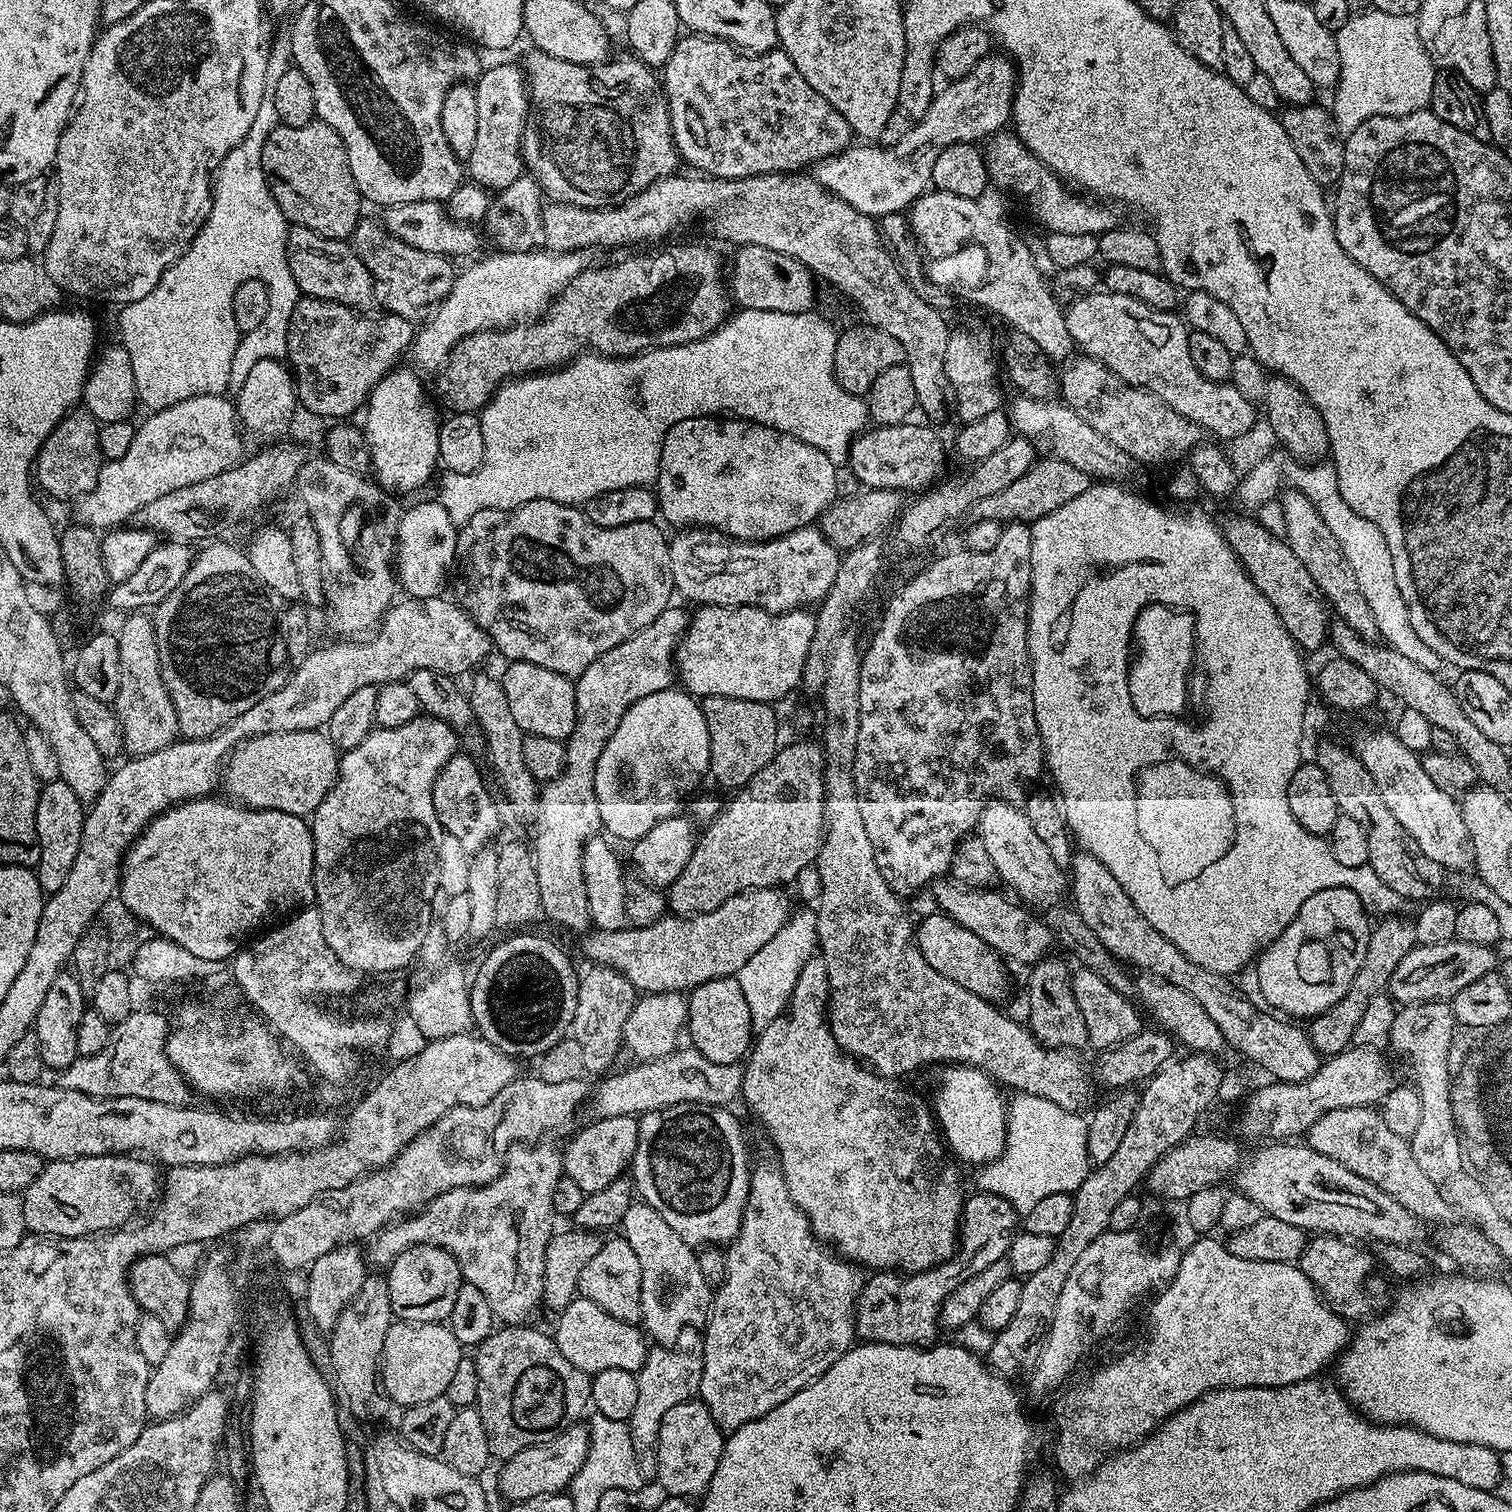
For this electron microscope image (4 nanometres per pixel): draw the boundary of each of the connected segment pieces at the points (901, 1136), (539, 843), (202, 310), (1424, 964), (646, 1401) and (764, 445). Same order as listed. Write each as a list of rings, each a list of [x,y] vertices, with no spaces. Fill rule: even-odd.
[[[814,954],[806,962],[806,966],[802,966],[802,974],[798,974],[798,982],[794,982],[794,990],[788,996],[787,1008],[784,1009],[782,1014],[778,1014],[778,1018],[774,1018],[774,1022],[770,1022],[770,1026],[759,1029],[758,1035],[755,1037],[754,1043],[746,1057],[746,1063],[743,1065],[744,1090],[742,1093],[742,1100],[745,1100],[745,1102],[752,1107],[753,1114],[760,1119],[760,1124],[764,1127],[765,1134],[772,1139],[772,1144],[776,1147],[776,1156],[780,1159],[780,1164],[778,1163],[778,1171],[786,1182],[786,1190],[790,1190],[790,1198],[806,1214],[806,1218],[812,1227],[812,1233],[814,1233],[820,1240],[824,1241],[825,1245],[831,1246],[837,1253],[839,1253],[841,1257],[843,1257],[843,1259],[857,1266],[863,1266],[865,1269],[867,1269],[866,1267],[872,1268],[868,1270],[899,1270],[907,1274],[910,1272],[924,1272],[928,1268],[936,1267],[937,1264],[944,1264],[948,1260],[951,1260],[958,1251],[958,1237],[961,1231],[962,1217],[964,1215],[966,1191],[964,1192],[963,1186],[960,1185],[960,1172],[955,1168],[957,1165],[954,1163],[953,1157],[946,1151],[946,1141],[937,1125],[933,1105],[929,1103],[929,1101],[927,1104],[927,1102],[924,1101],[918,1093],[911,1092],[911,1090],[904,1085],[904,1082],[901,1082],[899,1079],[891,1076],[879,1076],[877,1072],[872,1071],[871,1068],[865,1066],[861,1063],[861,1061],[857,1060],[855,1056],[848,1055],[848,1053],[840,1047],[840,1043],[834,1038],[834,1034],[832,1033],[832,1029],[830,1027],[829,1017],[826,1015],[827,1008],[828,975],[826,974],[826,962],[824,961],[823,956]]]
[[[669,606],[626,642],[606,650],[582,675],[575,677],[576,721],[564,746],[566,762],[562,774],[539,789],[536,797],[536,837],[530,840],[534,866],[538,870],[538,894],[543,919],[568,932],[589,931],[586,882],[582,874],[582,854],[586,842],[601,831],[598,798],[594,794],[594,774],[598,758],[622,714],[646,694],[658,694],[673,687],[674,657],[681,636],[688,629],[689,613]]]
[[[284,26],[273,37],[268,49],[265,71],[265,85],[262,86],[262,106],[258,106],[258,114],[254,117],[254,126],[250,126],[246,138],[226,154],[219,168],[214,173],[212,185],[212,205],[206,222],[198,230],[198,234],[190,242],[190,246],[162,274],[158,286],[146,294],[146,298],[138,298],[138,302],[130,302],[119,309],[120,336],[126,354],[130,354],[130,362],[134,365],[134,382],[136,394],[141,405],[148,410],[168,408],[172,404],[182,402],[195,396],[223,396],[231,385],[232,367],[235,352],[239,349],[242,333],[234,322],[234,290],[247,280],[260,280],[270,290],[270,307],[268,307],[268,324],[276,328],[290,330],[290,318],[294,314],[294,306],[302,298],[300,287],[294,282],[294,274],[290,274],[290,266],[286,258],[286,238],[290,227],[285,220],[278,202],[270,194],[270,186],[266,182],[266,174],[262,170],[262,146],[276,125],[280,123],[278,110],[274,107],[274,95],[277,83],[292,67],[293,40],[291,27]]]
[[[1457,939],[1442,946],[1417,946],[1398,962],[1398,970],[1394,970],[1387,991],[1400,1006],[1448,1000],[1462,990],[1462,986],[1470,986],[1470,982],[1497,971],[1498,956],[1494,953],[1492,948]]]
[[[656,1346],[649,1351],[646,1362],[640,1367],[640,1371],[636,1373],[638,1402],[634,1405],[634,1414],[630,1414],[630,1418],[626,1423],[630,1430],[630,1442],[634,1442],[634,1458],[638,1458],[638,1470],[641,1477],[655,1477],[656,1443],[662,1426],[662,1418],[666,1418],[666,1410],[670,1410],[670,1406],[678,1406],[678,1402],[691,1400],[699,1393],[703,1365],[704,1357],[699,1351],[683,1352],[680,1346]]]
[[[699,416],[693,420],[678,422],[666,434],[664,445],[660,451],[660,472],[656,475],[654,491],[659,515],[661,517],[665,516],[672,524],[680,524],[676,526],[711,528],[715,531],[723,532],[724,535],[730,536],[734,540],[763,542],[772,540],[775,536],[785,536],[788,532],[797,532],[799,528],[815,525],[823,513],[838,499],[838,493],[836,493],[836,472],[838,472],[838,466],[834,462],[830,462],[830,458],[826,458],[826,454],[822,454],[822,450],[818,450],[790,434],[774,430],[765,424],[755,424],[753,420],[741,420],[739,418],[719,420]]]

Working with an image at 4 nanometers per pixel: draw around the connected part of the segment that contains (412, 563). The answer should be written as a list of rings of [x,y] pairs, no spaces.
[[[435,499],[416,504],[400,517],[396,531],[394,571],[409,597],[441,595],[444,579],[449,579],[456,562],[458,525],[450,522],[450,514]]]

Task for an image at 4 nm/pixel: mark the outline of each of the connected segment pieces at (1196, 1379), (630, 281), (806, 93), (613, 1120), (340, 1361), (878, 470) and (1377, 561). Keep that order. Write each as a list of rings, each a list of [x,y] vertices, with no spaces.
[[[1196,1238],[1196,1241],[1187,1249],[1183,1249],[1180,1265],[1176,1276],[1164,1285],[1162,1291],[1147,1305],[1154,1312],[1154,1331],[1159,1336],[1150,1338],[1149,1348],[1140,1348],[1140,1352],[1132,1352],[1132,1356],[1124,1356],[1117,1364],[1112,1364],[1108,1372],[1100,1372],[1092,1384],[1088,1384],[1088,1392],[1082,1397],[1082,1402],[1077,1408],[1069,1412],[1060,1412],[1056,1416],[1056,1468],[1064,1476],[1084,1478],[1100,1467],[1106,1454],[1115,1453],[1117,1450],[1127,1450],[1140,1443],[1145,1436],[1151,1436],[1165,1420],[1182,1411],[1188,1404],[1193,1404],[1198,1397],[1213,1392],[1216,1388],[1277,1388],[1290,1386],[1303,1380],[1311,1380],[1321,1375],[1324,1367],[1331,1365],[1340,1353],[1348,1346],[1350,1339],[1349,1321],[1341,1317],[1326,1302],[1319,1288],[1310,1277],[1295,1263],[1283,1264],[1282,1262],[1250,1262],[1246,1258],[1234,1258],[1230,1250],[1216,1238]]]
[[[680,244],[677,248],[668,248],[665,252],[656,252],[653,256],[632,256],[629,260],[620,260],[617,264],[608,264],[605,268],[589,267],[587,270],[580,272],[578,278],[574,278],[569,284],[556,295],[555,300],[548,305],[548,311],[543,313],[539,318],[533,319],[531,322],[520,322],[515,326],[506,328],[490,328],[486,332],[475,332],[467,336],[465,340],[459,340],[456,349],[448,356],[448,360],[435,373],[436,376],[436,392],[440,395],[439,403],[449,409],[449,413],[470,412],[479,413],[484,405],[488,403],[495,392],[500,389],[502,384],[508,383],[510,380],[527,376],[533,372],[547,372],[557,368],[563,368],[569,364],[571,360],[575,360],[585,350],[592,354],[602,356],[636,356],[639,352],[648,352],[651,348],[669,348],[670,346],[678,346],[679,344],[689,344],[695,340],[706,338],[716,328],[719,328],[730,315],[730,296],[726,291],[726,272],[720,269],[720,256],[716,252],[711,252],[708,248],[703,248],[700,244]]]
[[[684,34],[672,45],[672,53],[665,64],[662,65],[662,87],[664,89],[664,98],[668,102],[668,113],[670,114],[670,126],[672,127],[672,141],[676,147],[677,157],[689,164],[689,169],[695,170],[700,174],[707,174],[709,177],[717,180],[744,180],[748,176],[767,176],[769,172],[779,172],[781,174],[792,174],[797,170],[804,170],[804,167],[815,166],[821,160],[830,158],[843,152],[845,148],[853,143],[854,133],[850,122],[830,106],[802,74],[798,74],[798,66],[782,50],[773,50],[771,52],[757,52],[749,54],[741,50],[727,40],[717,40],[714,36],[705,36],[703,34]]]
[[[601,1116],[593,1119],[593,1124],[588,1124],[568,1145],[563,1145],[562,1159],[564,1161],[564,1175],[574,1178],[577,1186],[582,1186],[582,1190],[587,1194],[602,1190],[605,1186],[610,1186],[619,1176],[625,1175],[629,1171],[632,1159],[638,1146],[638,1126],[639,1119],[635,1116]]]
[[[365,1275],[362,1290],[342,1310],[338,1322],[333,1326],[332,1339],[332,1372],[336,1375],[334,1388],[339,1399],[348,1407],[352,1416],[360,1420],[376,1420],[390,1409],[386,1386],[382,1382],[380,1363],[382,1362],[382,1342],[386,1342],[386,1330],[394,1322],[390,1306],[390,1290],[383,1275]]]
[[[905,422],[902,424],[885,424],[883,426],[872,426],[860,433],[852,442],[852,449],[848,452],[847,467],[852,468],[856,475],[856,480],[865,489],[891,488],[901,494],[919,493],[933,487],[945,475],[944,463],[948,456],[944,453],[944,444],[936,437],[936,432],[932,428],[927,428],[924,424],[912,424]]]
[[[1321,462],[1307,466],[1292,466],[1288,472],[1288,480],[1293,489],[1304,492],[1310,502],[1322,514],[1322,522],[1330,526],[1330,534],[1338,538],[1338,546],[1342,546],[1342,554],[1346,554],[1346,562],[1354,566],[1354,574],[1358,574],[1358,586],[1370,605],[1371,613],[1374,614],[1375,624],[1379,637],[1388,647],[1398,650],[1404,658],[1415,662],[1423,669],[1439,673],[1442,668],[1440,656],[1427,646],[1422,638],[1415,633],[1410,623],[1409,608],[1401,591],[1398,590],[1397,578],[1394,577],[1394,558],[1390,558],[1390,546],[1386,546],[1386,538],[1382,538],[1382,530],[1374,526],[1374,522],[1366,522],[1362,514],[1354,514],[1350,506],[1342,498],[1338,490],[1338,478],[1336,469],[1331,463]]]

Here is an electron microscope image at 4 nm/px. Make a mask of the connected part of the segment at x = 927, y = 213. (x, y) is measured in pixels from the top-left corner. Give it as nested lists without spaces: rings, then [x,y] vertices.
[[[935,190],[917,198],[910,209],[912,232],[923,255],[940,264],[927,269],[928,279],[1001,316],[1009,329],[1026,334],[1026,338],[1034,338],[1049,361],[1073,359],[1074,345],[1065,309],[1060,309],[1057,293],[1048,289],[1047,282],[1040,277],[1040,268],[1027,242],[1015,236],[1002,221],[995,220],[982,205],[970,198],[958,198],[958,194]]]

